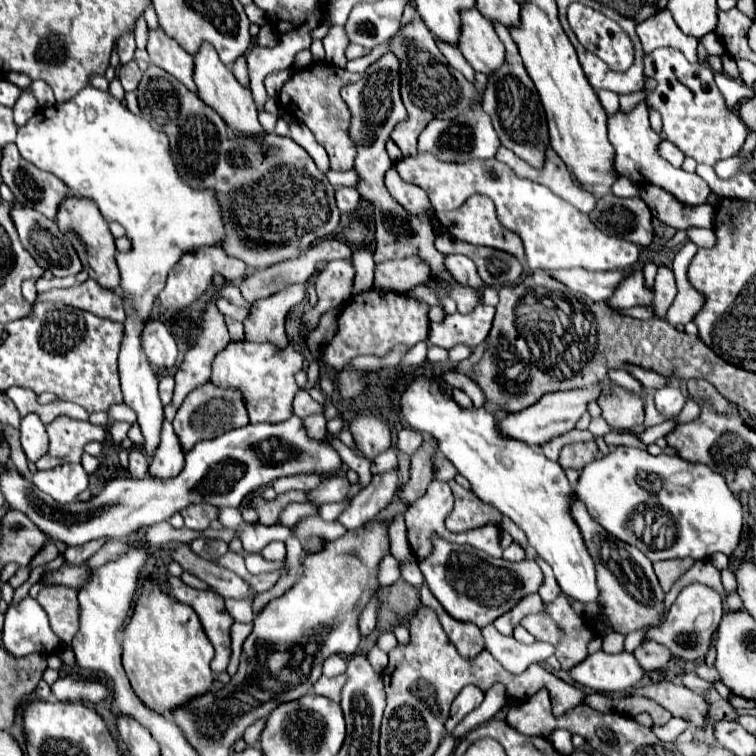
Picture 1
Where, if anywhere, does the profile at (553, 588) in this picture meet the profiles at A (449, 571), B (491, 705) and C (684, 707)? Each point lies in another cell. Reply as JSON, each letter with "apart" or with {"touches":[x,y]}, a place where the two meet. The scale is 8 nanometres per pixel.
{"A":{"touches":[541,572]},"B":"apart","C":"apart"}

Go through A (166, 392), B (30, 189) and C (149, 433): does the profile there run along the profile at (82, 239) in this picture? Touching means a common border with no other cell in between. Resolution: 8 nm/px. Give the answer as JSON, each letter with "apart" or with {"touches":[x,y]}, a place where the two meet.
{"A":"apart","B":{"touches":[58,205]},"C":{"touches":[94,203]}}

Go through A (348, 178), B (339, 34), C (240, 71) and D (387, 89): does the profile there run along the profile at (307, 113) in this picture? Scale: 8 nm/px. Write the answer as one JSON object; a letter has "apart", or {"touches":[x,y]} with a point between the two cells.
{"A":{"touches":[342,171]},"B":{"touches":[334,65]},"C":"apart","D":{"touches":[351,117]}}

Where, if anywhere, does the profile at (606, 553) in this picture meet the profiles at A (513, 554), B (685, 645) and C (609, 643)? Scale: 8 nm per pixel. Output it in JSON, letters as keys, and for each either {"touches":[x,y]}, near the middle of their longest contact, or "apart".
{"A":"apart","B":{"touches":[660,621]},"C":{"touches":[618,632]}}

